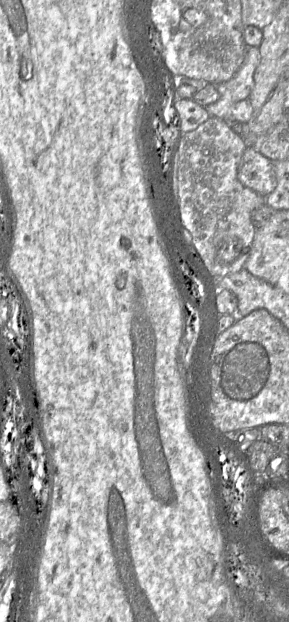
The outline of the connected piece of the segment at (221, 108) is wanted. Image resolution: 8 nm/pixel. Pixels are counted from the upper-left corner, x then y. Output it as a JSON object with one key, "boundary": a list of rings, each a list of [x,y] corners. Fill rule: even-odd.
{"boundary":[[[247,47],[245,60],[238,72],[229,81],[216,85],[220,97],[206,108],[210,117],[223,120],[231,119],[231,108],[239,101],[248,99],[253,85],[254,72],[260,62],[260,52],[257,47]]]}

